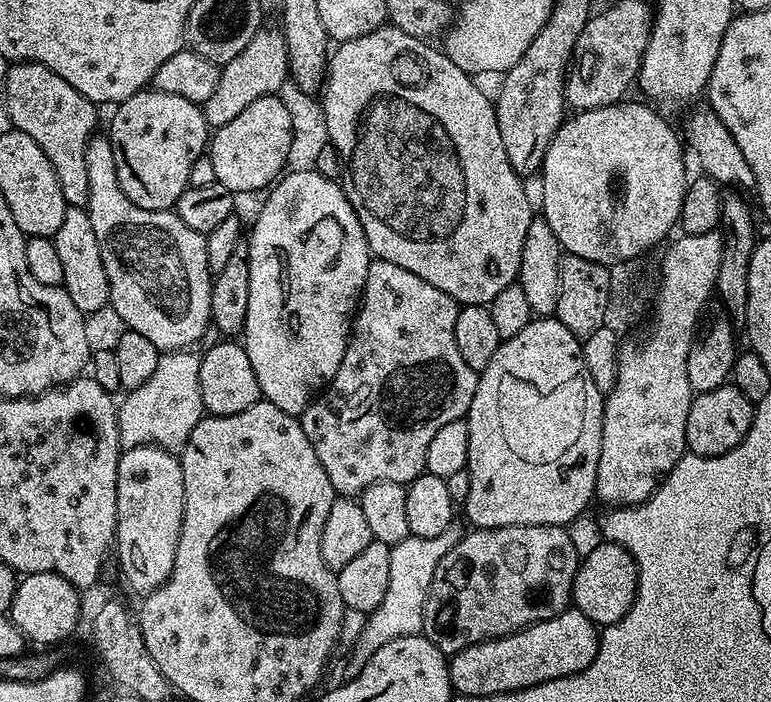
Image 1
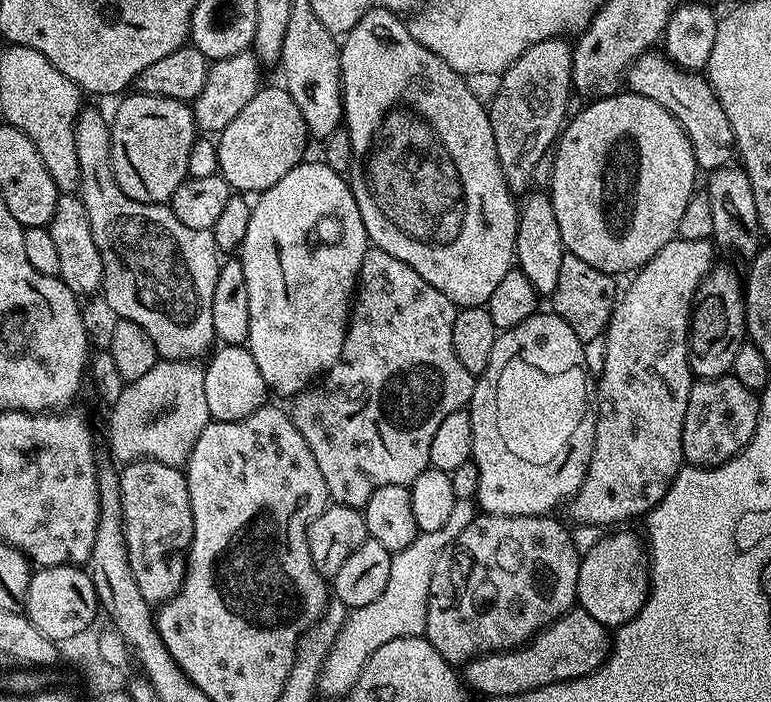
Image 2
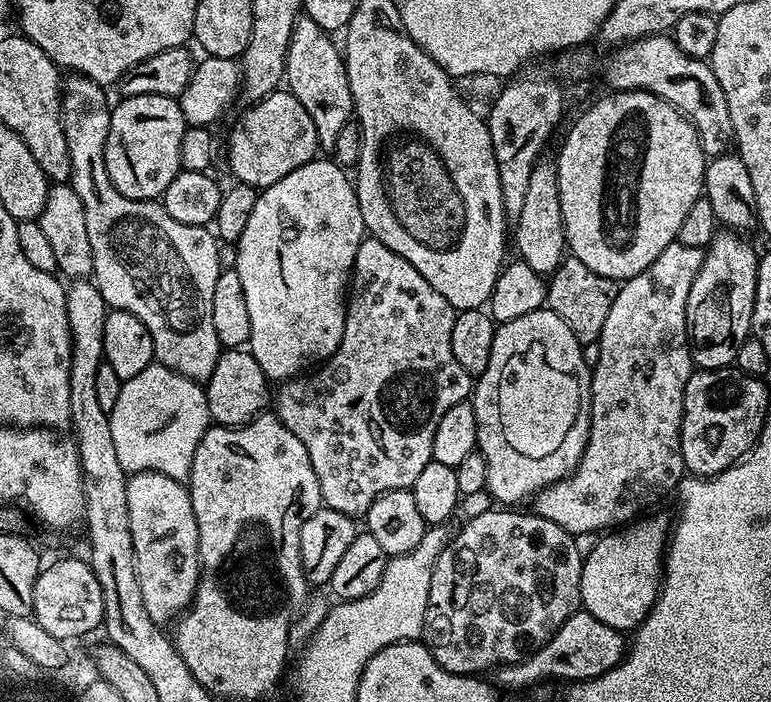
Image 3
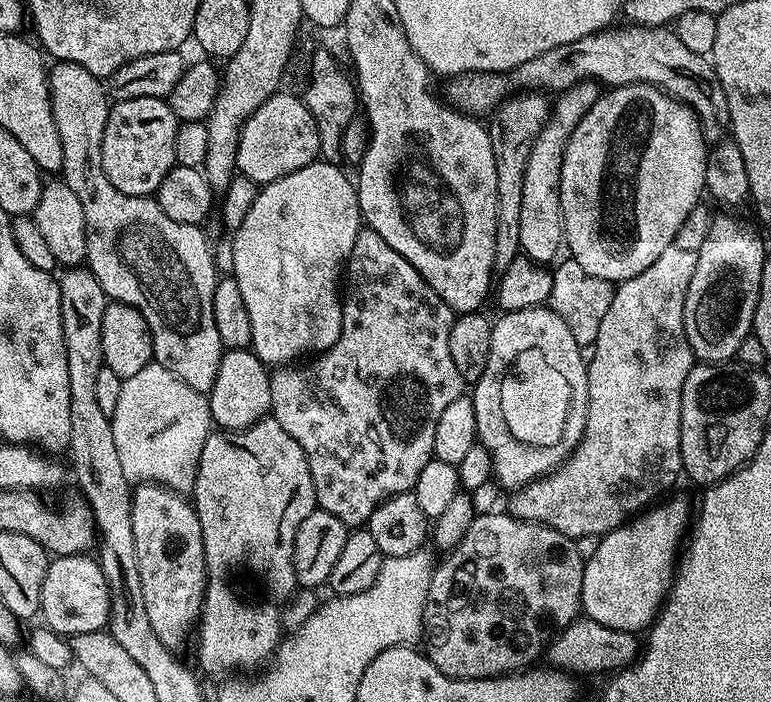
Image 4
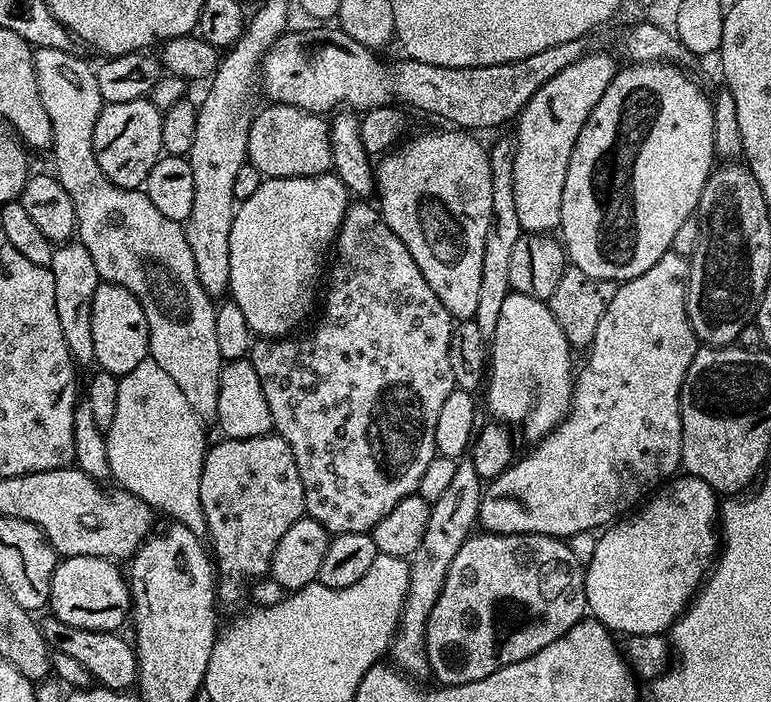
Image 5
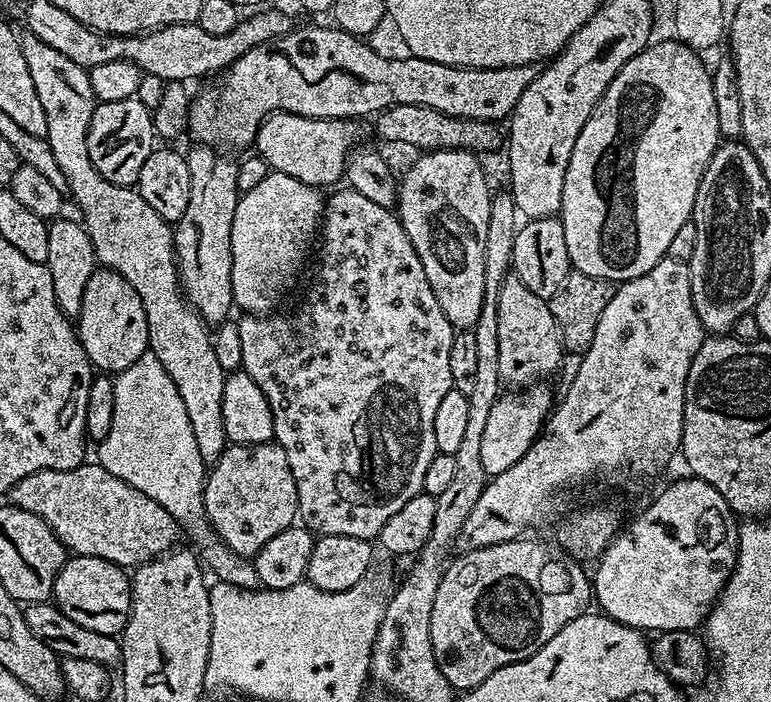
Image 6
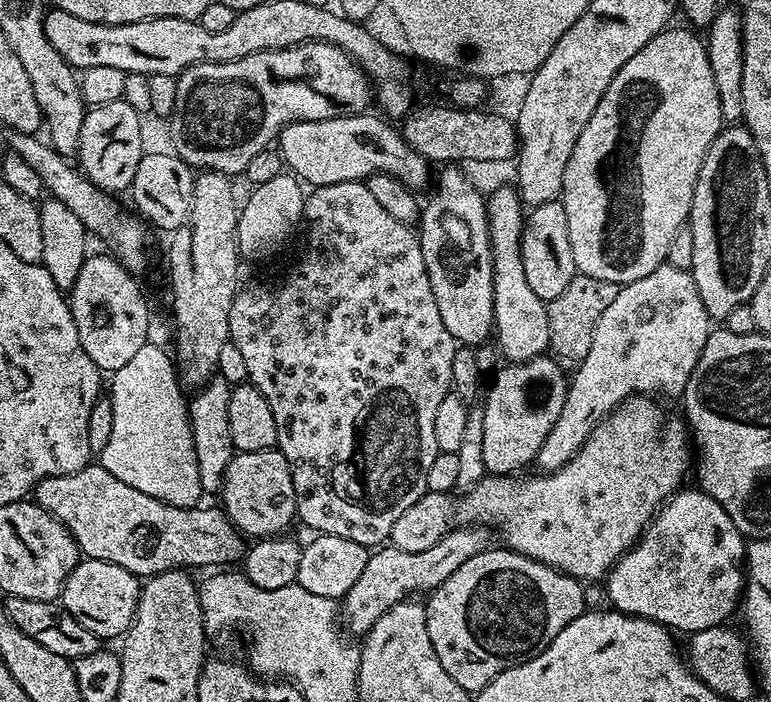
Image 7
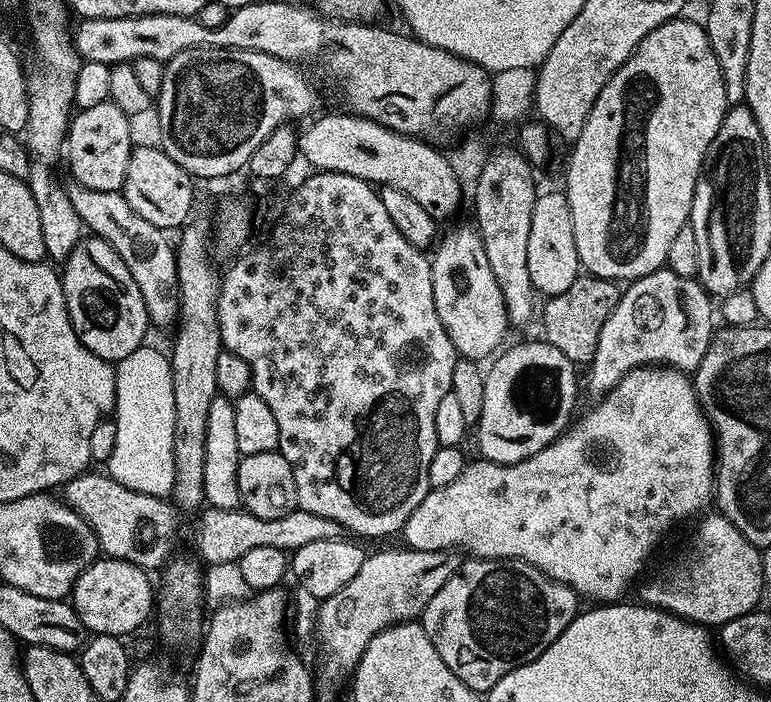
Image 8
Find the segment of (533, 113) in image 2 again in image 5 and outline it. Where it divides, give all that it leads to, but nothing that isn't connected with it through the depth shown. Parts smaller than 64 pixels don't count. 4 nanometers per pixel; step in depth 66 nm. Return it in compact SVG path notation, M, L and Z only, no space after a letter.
M511 139L500 140L491 145L488 153L490 174L492 175L492 221L490 230L486 230L486 246L482 250L482 286L478 290L478 310L474 319L478 322L478 330L482 330L482 338L491 341L494 326L498 326L498 310L502 310L502 302L506 302L510 286L510 257L514 255L514 245L522 234L518 213L514 207L514 158L516 146Z

